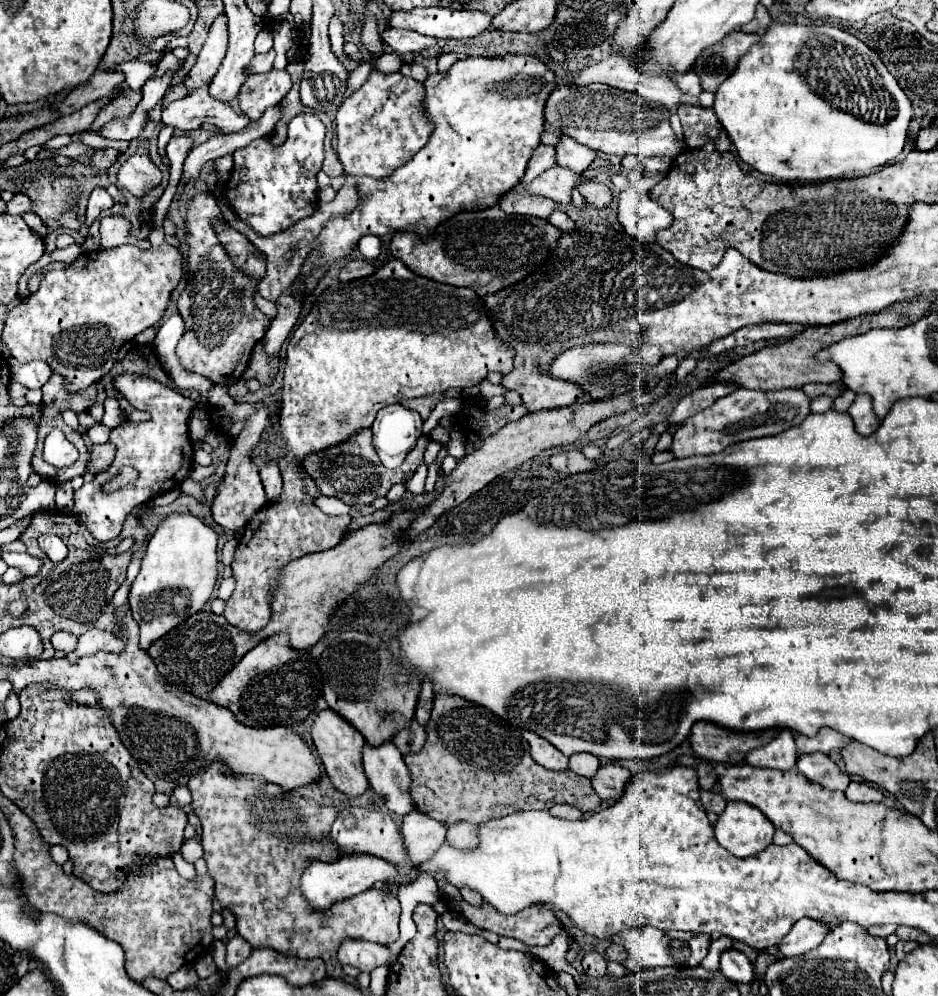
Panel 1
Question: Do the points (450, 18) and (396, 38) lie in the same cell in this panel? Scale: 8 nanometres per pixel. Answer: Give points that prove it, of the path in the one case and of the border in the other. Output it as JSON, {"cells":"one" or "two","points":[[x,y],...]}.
{"cells":"two","points":[[391,28],[400,28],[415,31],[420,35],[430,36],[438,40]]}

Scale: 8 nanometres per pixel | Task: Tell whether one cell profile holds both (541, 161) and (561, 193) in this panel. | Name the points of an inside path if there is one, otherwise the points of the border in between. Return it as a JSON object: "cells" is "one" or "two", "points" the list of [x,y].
{"cells":"two","points":[[521,185],[530,184],[544,171],[551,169],[557,164]]}

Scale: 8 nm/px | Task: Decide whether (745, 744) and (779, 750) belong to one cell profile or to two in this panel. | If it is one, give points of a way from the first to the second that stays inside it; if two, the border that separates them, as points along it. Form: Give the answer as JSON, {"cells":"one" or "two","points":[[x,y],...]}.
{"cells":"two","points":[[745,763],[746,757],[748,756],[749,752],[752,752],[752,749],[763,748],[764,745],[767,745],[769,743]]}

